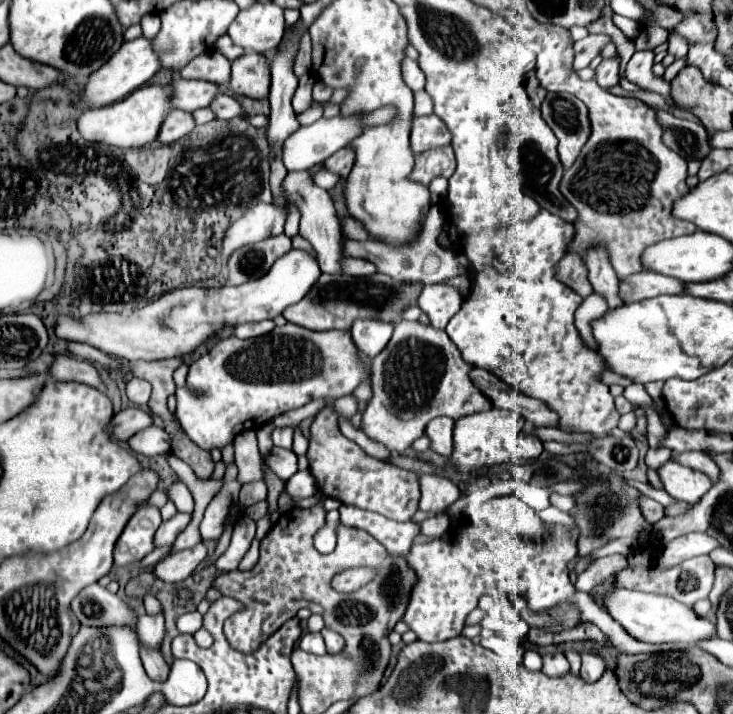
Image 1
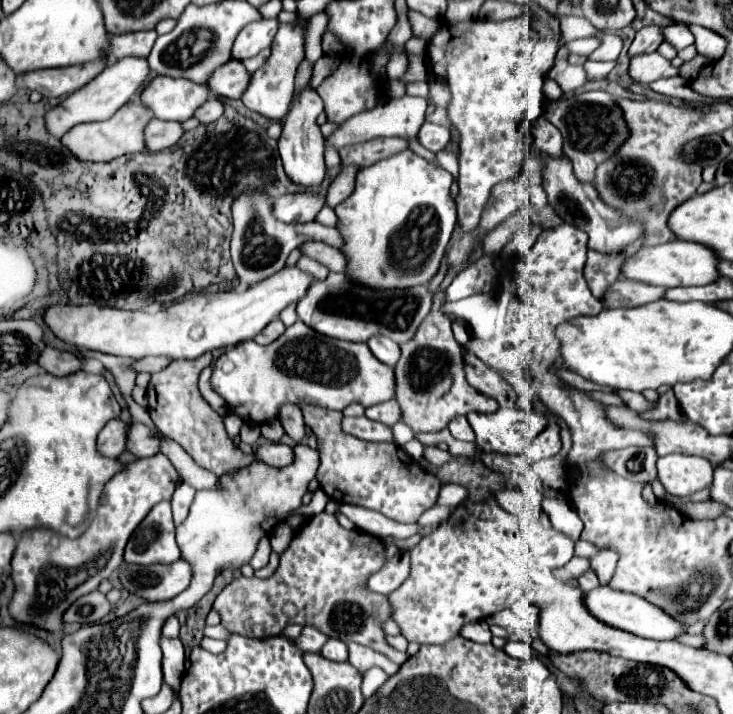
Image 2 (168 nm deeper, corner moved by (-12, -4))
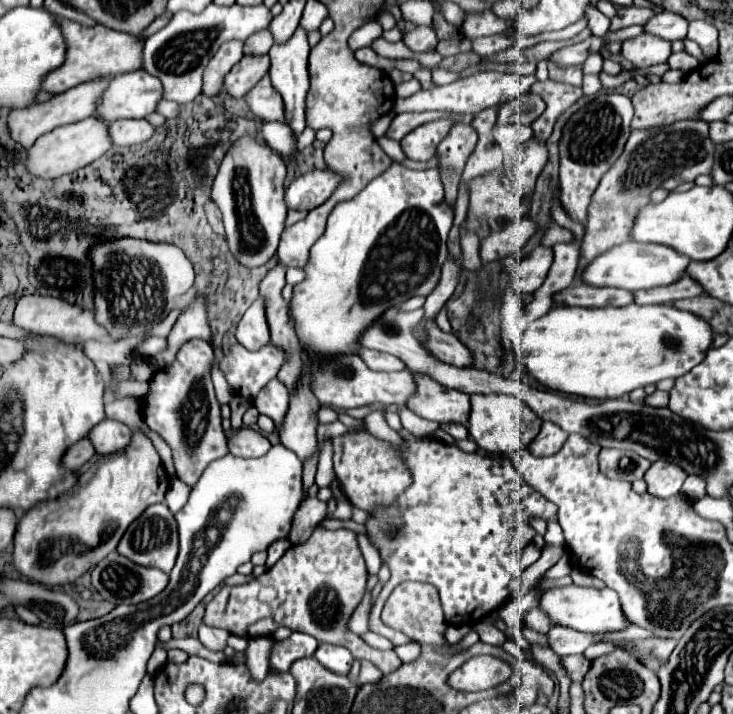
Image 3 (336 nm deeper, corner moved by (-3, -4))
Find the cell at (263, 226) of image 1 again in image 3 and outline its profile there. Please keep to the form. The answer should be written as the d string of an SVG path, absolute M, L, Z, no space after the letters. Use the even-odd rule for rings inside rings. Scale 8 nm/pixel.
M309 171L301 177L297 177L287 189L285 189L285 205L287 209L297 211L311 211L327 201L331 191L335 191L335 183L339 181L337 175L331 175L331 171Z

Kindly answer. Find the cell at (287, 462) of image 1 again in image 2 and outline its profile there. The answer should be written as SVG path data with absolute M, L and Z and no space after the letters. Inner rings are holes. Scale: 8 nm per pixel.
M262 443L256 447L254 453L258 453L258 457L272 467L286 467L294 459L292 447L288 447L284 443Z

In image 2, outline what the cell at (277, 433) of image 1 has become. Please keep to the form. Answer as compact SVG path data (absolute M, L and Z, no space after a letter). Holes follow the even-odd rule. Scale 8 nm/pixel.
M288 403L288 407L282 407L282 409L280 409L278 419L282 421L284 431L286 431L296 443L304 437L306 423L304 423L304 419L302 419L302 411L300 411L300 407L292 407L292 405Z

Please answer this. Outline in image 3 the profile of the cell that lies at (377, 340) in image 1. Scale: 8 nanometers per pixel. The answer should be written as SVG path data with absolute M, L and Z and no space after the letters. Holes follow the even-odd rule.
M359 349L359 357L371 367L373 371L403 371L405 365L395 355L375 351L375 349Z

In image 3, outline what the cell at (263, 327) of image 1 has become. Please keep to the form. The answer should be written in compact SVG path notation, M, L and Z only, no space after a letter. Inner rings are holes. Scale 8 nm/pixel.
M257 299L243 319L237 325L237 341L247 347L249 351L255 351L269 343L269 331L267 331L267 319L263 315L263 299Z

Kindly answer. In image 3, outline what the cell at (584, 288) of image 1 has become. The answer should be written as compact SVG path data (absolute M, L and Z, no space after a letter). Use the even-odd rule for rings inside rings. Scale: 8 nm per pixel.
M679 121L671 127L661 127L653 131L633 131L623 155L615 161L615 165L603 175L597 191L593 193L593 201L589 205L585 237L581 243L581 257L577 265L577 281L587 263L599 257L603 251L609 251L615 245L621 245L631 239L631 229L635 225L635 217L649 203L649 193L661 185L663 179L677 175L681 169L691 167L703 161L707 155L715 151L715 143L709 137L707 121Z

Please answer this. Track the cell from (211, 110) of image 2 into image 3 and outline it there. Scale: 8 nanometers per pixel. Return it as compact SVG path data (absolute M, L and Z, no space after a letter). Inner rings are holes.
M165 101L159 105L159 113L165 115L167 119L173 119L173 117L179 117L181 115L181 107L175 103L175 101Z

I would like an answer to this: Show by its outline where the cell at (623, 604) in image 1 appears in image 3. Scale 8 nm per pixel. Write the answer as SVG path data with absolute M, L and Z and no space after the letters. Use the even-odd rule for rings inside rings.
M567 585L567 587L555 587L547 589L541 595L539 607L549 613L549 619L553 625L571 627L577 631L587 633L615 633L631 627L631 621L625 617L619 595L611 589L593 589L593 587L579 587L579 585Z

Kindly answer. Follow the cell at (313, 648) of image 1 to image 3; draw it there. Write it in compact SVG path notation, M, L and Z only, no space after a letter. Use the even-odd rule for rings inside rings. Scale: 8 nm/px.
M319 643L317 651L315 651L315 659L323 667L327 667L329 671L339 673L339 675L347 675L351 669L351 663L353 663L353 655L345 647L327 645L327 643Z

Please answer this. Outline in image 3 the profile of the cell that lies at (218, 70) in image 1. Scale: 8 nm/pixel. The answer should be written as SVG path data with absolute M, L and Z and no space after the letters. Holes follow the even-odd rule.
M243 57L223 79L223 91L227 91L231 97L243 97L255 83L267 73L269 59L263 57Z

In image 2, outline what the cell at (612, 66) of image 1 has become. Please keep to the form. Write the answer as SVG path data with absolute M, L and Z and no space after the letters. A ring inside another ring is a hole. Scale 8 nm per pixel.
M648 25L648 27L642 27L638 33L636 33L636 39L630 47L630 57L638 55L638 53L652 53L660 47L660 43L664 41L664 35L662 35L662 27L658 25Z

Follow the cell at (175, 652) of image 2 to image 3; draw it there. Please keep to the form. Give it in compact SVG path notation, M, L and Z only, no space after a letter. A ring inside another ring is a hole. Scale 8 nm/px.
M157 647L157 649L153 651L153 655L151 655L151 659L149 659L147 671L149 671L149 673L155 673L155 671L159 671L159 667L163 669L165 661L167 661L167 649L165 649L165 647Z

